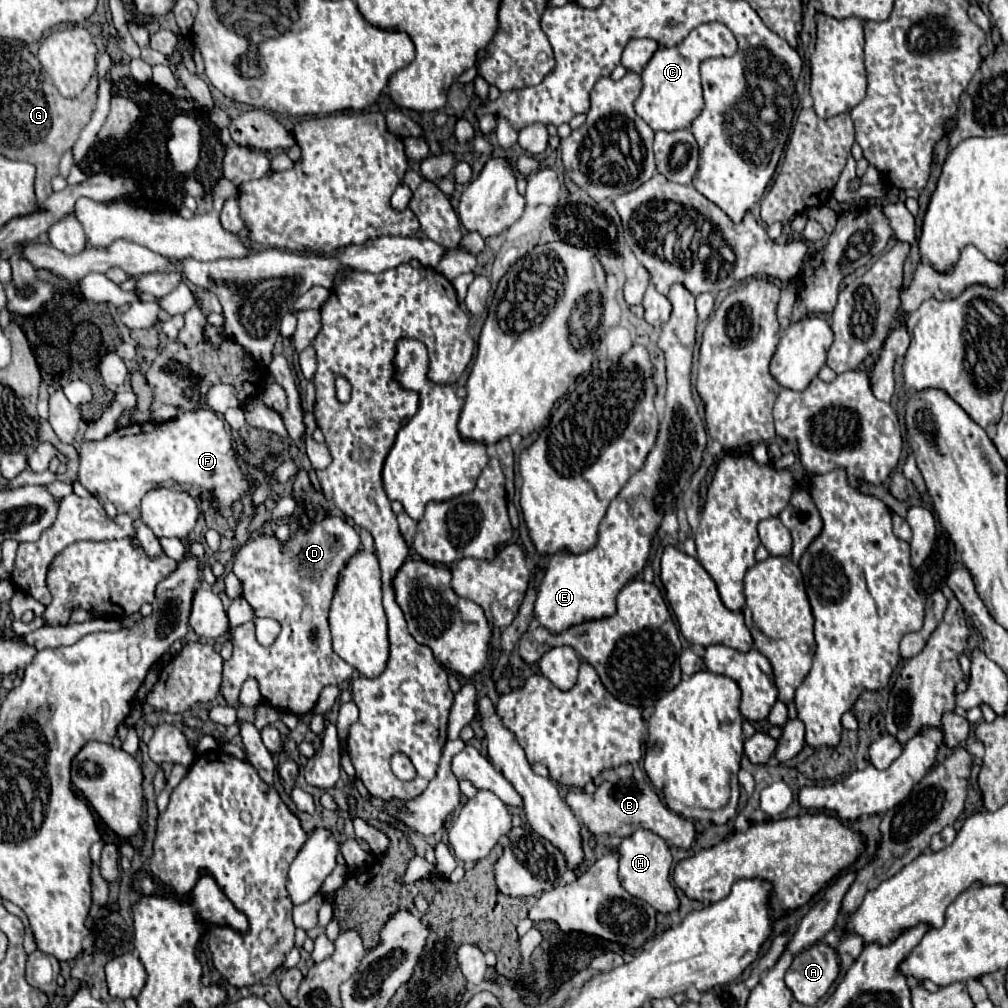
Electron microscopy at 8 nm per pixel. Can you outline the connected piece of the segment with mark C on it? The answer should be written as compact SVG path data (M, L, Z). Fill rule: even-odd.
M718 22L700 24L680 44L672 48L658 48L642 72L644 88L634 102L636 114L654 130L688 128L704 106L700 86L700 64L712 56L732 56L736 52L734 34Z

